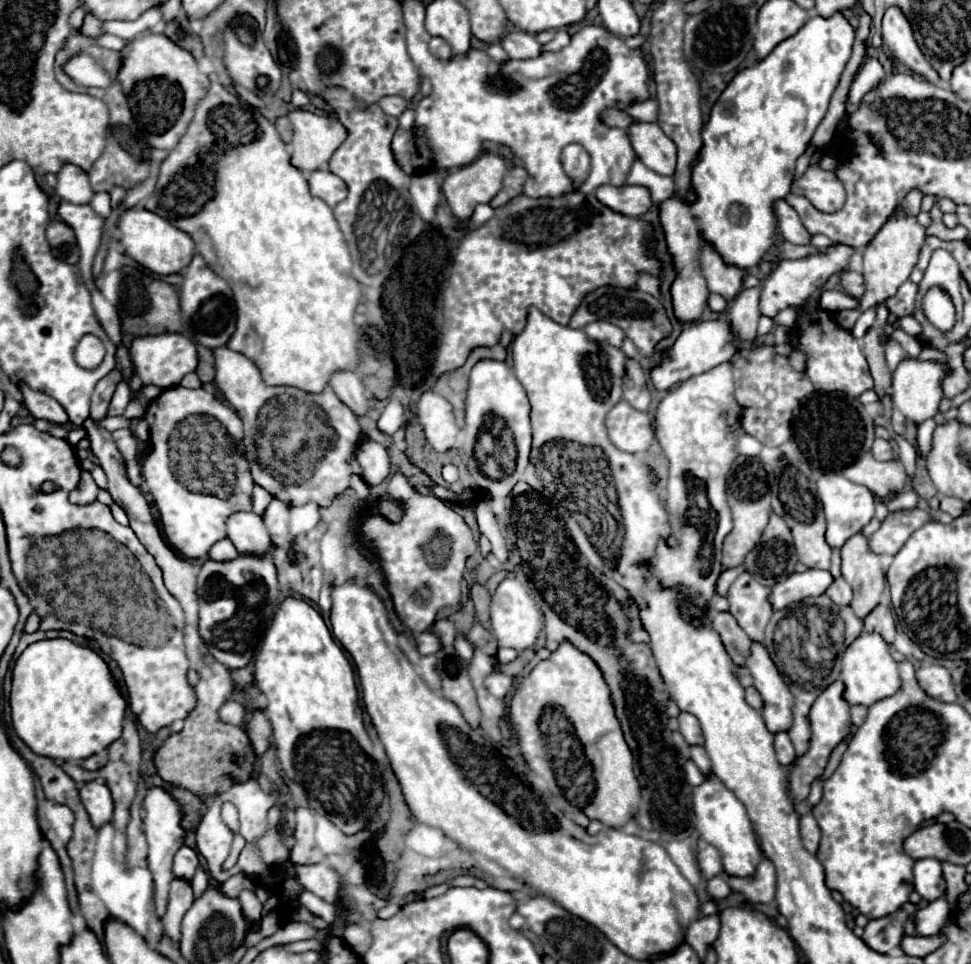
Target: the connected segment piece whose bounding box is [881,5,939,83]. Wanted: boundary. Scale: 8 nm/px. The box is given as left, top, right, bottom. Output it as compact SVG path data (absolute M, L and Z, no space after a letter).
M895 5L887 7L887 11L883 15L883 29L881 31L883 31L881 33L883 43L891 49L893 57L897 61L905 63L911 71L927 77L931 83L939 83L939 75L933 71L929 61L921 53L921 49L913 37L911 23L899 7L895 7Z

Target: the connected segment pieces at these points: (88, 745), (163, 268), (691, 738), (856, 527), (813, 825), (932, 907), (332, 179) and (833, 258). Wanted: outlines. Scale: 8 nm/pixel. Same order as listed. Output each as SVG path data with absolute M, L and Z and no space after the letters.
M69 639L37 641L19 655L9 705L19 739L33 753L61 761L81 761L109 747L121 737L127 709L107 663L93 649L73 645Z
M125 209L119 217L119 231L125 253L157 275L173 275L183 271L195 255L195 243L187 233L147 209Z
M681 713L677 719L679 719L679 731L685 737L685 741L689 745L703 745L703 733L697 717L693 717L691 713Z
M827 473L817 481L817 495L823 503L825 509L825 519L827 519L827 531L825 531L825 541L829 543L831 549L839 549L845 545L849 537L859 533L875 513L875 499L873 493L857 483L851 483L845 479L841 473Z
M811 813L801 817L801 839L803 839L803 845L809 853L817 851L819 839L821 839L821 829L819 829L819 825Z
M945 895L941 899L931 901L927 907L915 913L915 927L919 935L937 935L941 927L949 919L949 903L945 903Z
M319 169L319 171L309 173L307 183L309 183L311 195L323 199L329 207L335 207L339 201L343 201L347 197L345 183L327 169Z
M835 245L835 247L829 247L829 249L821 251L821 253L805 257L805 259L781 261L777 265L777 269L761 285L761 315L767 315L767 317L773 319L785 307L801 307L801 305L805 305L813 295L817 295L821 291L821 287L825 285L825 281L831 275L841 273L849 265L851 255L853 255L851 247Z

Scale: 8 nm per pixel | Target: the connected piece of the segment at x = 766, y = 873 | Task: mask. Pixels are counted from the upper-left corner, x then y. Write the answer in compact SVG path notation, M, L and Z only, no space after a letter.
M763 859L757 867L757 873L753 877L729 877L727 873L721 873L721 877L729 883L731 889L741 893L741 899L747 903L771 903L775 897L775 867L769 863L769 859Z

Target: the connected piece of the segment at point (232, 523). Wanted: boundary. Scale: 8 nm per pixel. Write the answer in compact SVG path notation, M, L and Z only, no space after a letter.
M251 511L237 513L229 519L229 539L239 555L265 555L271 547L263 519Z

